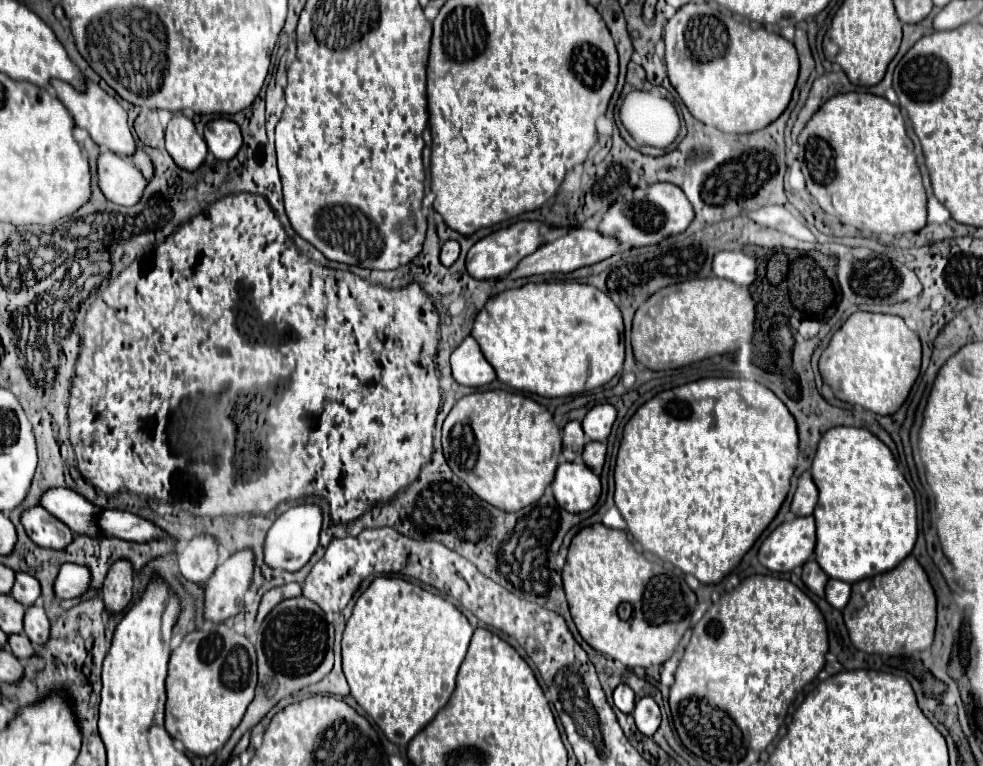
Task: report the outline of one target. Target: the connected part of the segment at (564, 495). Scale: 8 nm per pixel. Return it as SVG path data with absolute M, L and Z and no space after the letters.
M564 462L556 470L552 492L564 510L578 514L590 510L598 502L602 484L600 478L584 464Z

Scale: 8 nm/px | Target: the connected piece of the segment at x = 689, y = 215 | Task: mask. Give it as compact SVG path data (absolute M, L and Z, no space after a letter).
M658 182L646 188L636 188L630 200L616 202L604 214L598 232L616 236L626 246L650 246L650 244L658 244L662 238L684 232L692 220L694 220L692 204L688 204L684 192L680 192L676 184Z

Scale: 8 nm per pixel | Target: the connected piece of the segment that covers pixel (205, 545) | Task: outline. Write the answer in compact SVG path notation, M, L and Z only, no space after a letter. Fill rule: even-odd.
M210 534L194 536L180 550L178 566L186 580L204 584L218 566L218 540Z

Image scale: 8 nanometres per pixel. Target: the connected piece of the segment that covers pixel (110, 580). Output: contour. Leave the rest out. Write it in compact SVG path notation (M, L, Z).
M116 560L104 580L102 596L108 612L120 612L132 600L132 582L134 582L134 568L130 560Z

